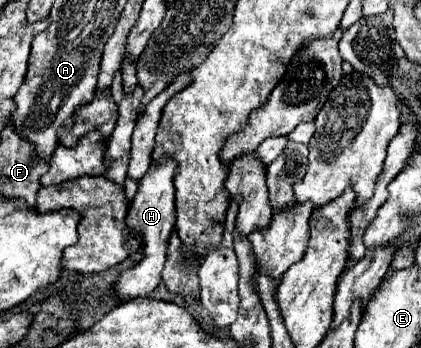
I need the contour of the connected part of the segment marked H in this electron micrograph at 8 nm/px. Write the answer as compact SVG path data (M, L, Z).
M164 156L164 158L158 160L156 166L150 166L148 172L138 182L138 192L136 192L136 196L132 200L132 206L130 206L130 212L128 212L128 228L132 228L142 238L144 260L140 264L136 264L134 268L126 270L118 278L118 284L116 284L114 290L122 300L148 296L160 284L160 274L162 274L164 260L166 260L168 238L170 238L170 234L174 230L174 222L176 222L174 184L172 184L176 172L178 172L176 160Z

